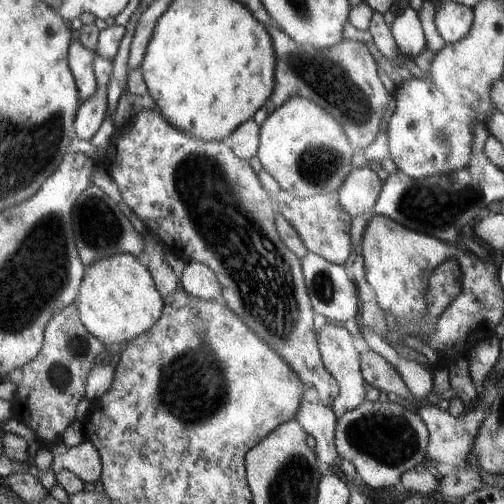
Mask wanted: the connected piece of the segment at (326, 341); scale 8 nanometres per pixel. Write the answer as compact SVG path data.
M327 322L320 330L317 340L318 350L320 352L326 371L336 380L339 392L334 400L331 409L337 418L340 418L344 412L354 410L365 400L364 380L361 376L360 355L354 347L353 334L348 331L344 324Z

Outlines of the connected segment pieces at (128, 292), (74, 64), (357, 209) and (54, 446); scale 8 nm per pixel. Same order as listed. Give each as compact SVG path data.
M126 253L98 260L98 262L94 262L94 264L90 264L85 268L76 304L82 325L105 346L104 351L98 357L101 364L108 364L108 366L117 365L121 356L121 353L112 354L111 346L115 343L125 345L148 332L160 319L164 306L162 296L158 293L152 276L143 261L136 259L132 254Z
M79 40L72 41L70 44L67 60L78 88L80 101L92 98L97 91L98 84L92 67L92 60L96 54L96 51L85 48Z
M370 168L353 169L340 186L338 199L349 216L372 216L383 181Z
M59 439L44 447L54 456L50 469L54 475L65 469L76 474L85 484L89 482L99 485L101 458L89 441L82 442L78 446L68 447Z

